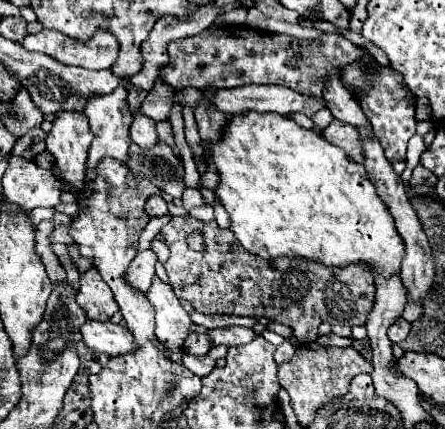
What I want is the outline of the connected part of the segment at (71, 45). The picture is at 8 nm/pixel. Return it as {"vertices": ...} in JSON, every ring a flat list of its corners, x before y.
{"vertices":[[43,29,37,35,27,35,23,45,29,51,41,51,65,65,79,65,89,69,107,69,115,63,119,43,107,31,97,31,87,43,69,39,59,31]]}

